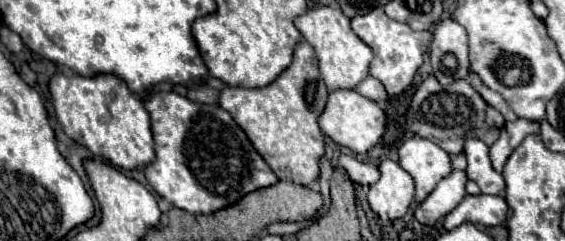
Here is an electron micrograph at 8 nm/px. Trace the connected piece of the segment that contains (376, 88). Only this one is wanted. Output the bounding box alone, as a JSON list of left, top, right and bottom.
[355,76,387,102]

